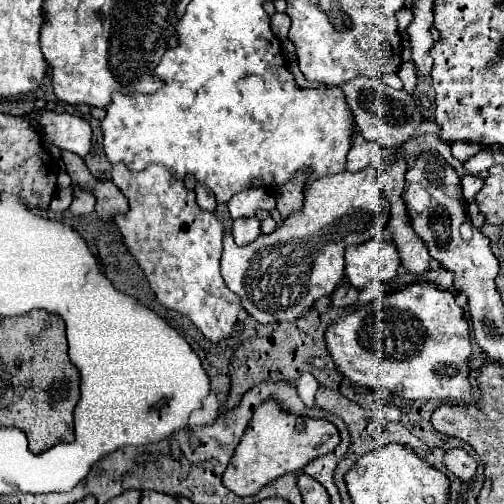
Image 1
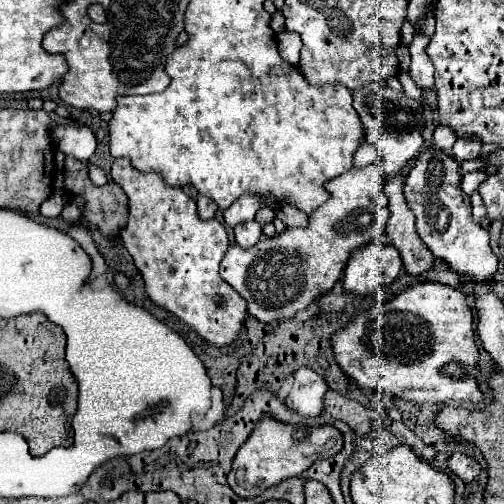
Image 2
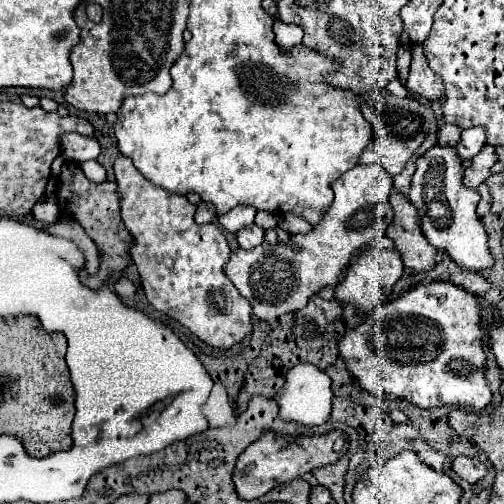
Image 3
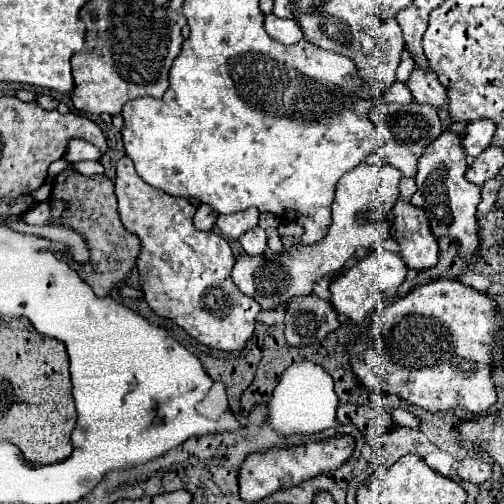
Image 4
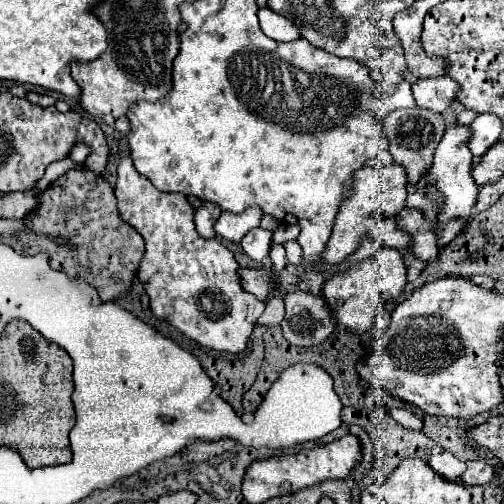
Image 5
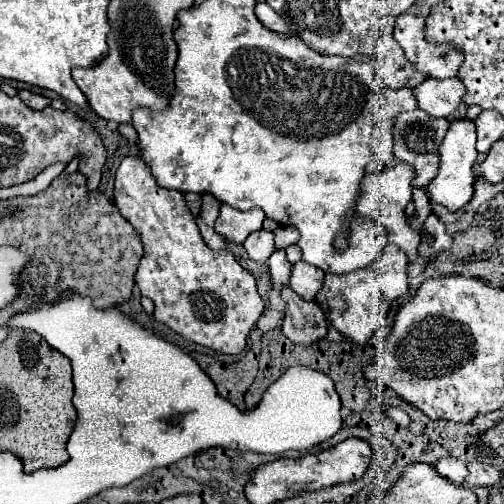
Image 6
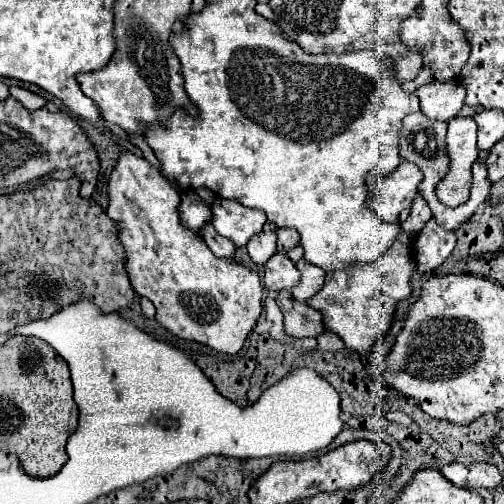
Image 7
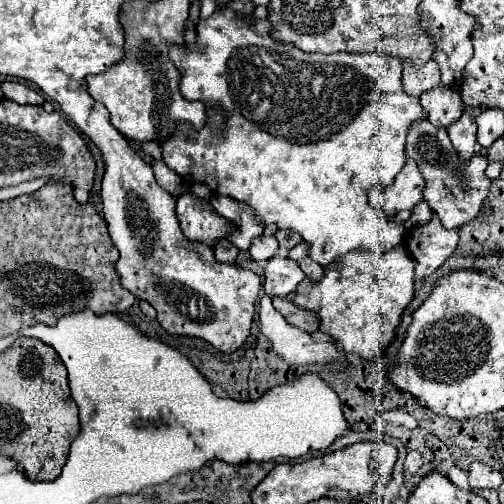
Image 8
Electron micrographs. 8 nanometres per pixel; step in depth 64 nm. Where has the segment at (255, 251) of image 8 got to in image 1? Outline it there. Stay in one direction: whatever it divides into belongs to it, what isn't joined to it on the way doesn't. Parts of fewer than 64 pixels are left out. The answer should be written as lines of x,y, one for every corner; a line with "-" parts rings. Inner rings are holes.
254,216
234,220
234,224
232,224
232,236
238,246
250,244
258,234
260,234
260,220

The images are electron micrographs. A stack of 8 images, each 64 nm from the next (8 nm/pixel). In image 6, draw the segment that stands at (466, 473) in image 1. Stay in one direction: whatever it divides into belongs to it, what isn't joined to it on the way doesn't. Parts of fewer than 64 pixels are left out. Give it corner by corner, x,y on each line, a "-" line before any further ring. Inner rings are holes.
470,462
468,464
468,476
466,476
466,486
486,486
490,488
500,480
500,472
484,462

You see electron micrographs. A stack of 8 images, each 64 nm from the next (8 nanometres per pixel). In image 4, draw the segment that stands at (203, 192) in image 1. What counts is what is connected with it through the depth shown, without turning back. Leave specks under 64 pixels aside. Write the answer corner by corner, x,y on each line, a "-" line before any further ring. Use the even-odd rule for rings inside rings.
200,204
200,208
196,210
196,216
194,216
194,226
198,230
210,230
214,226
216,218
218,218
218,214
216,214
214,208
210,208
206,204

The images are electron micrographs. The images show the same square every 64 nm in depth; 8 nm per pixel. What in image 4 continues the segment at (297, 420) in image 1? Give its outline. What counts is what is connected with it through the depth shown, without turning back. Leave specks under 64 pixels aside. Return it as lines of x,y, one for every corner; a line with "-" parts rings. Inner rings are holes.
336,434
328,440
310,442
306,446
288,446
288,448
274,446
264,452
254,452
252,456
244,458
244,464
240,464
240,476
238,476
240,498
244,502
258,502
276,490
296,486
322,472
336,470
350,458
352,450
354,450
354,438
348,434

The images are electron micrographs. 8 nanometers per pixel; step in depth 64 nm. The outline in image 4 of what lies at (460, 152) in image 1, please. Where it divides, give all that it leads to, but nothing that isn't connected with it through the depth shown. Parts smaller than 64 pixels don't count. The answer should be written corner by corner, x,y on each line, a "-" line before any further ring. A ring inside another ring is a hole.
476,120
466,126
466,132
462,134
462,146
466,156
478,156
488,146
496,132
496,124
492,120

